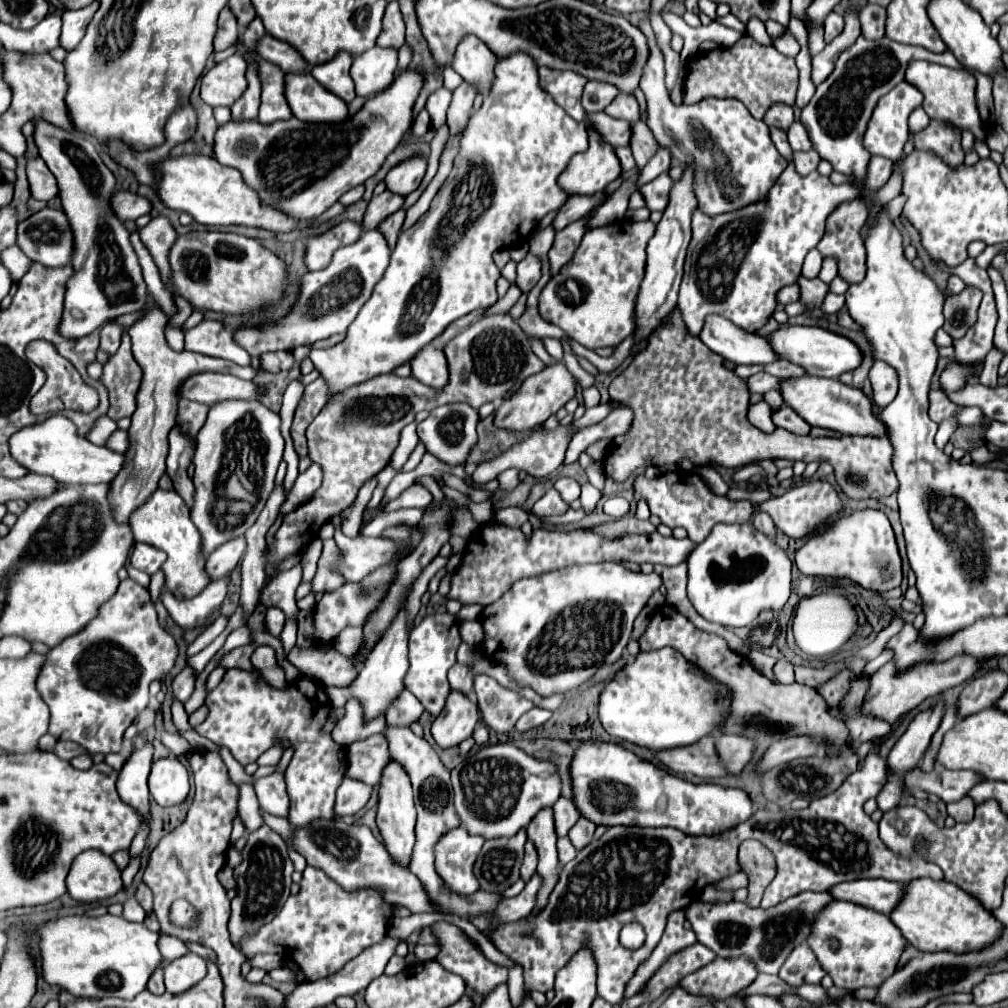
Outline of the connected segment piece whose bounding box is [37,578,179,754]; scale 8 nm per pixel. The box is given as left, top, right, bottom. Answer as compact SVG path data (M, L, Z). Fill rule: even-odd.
M125 578L119 584L115 596L99 608L97 618L85 630L69 636L47 652L45 664L37 678L37 692L51 710L49 734L53 734L57 740L73 740L89 754L119 752L125 730L133 718L147 708L149 682L161 678L161 674L167 674L175 666L177 656L179 646L175 638L159 626L149 588L137 584L135 580L131 582L131 578Z

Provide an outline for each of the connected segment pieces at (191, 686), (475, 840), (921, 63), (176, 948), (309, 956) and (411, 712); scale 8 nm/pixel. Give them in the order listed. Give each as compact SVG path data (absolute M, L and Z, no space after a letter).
M185 668L175 680L173 680L173 698L179 700L181 704L185 704L189 700L189 696L195 690L195 678L193 672L189 668Z
M459 826L447 832L447 836L441 836L439 842L435 844L435 870L439 872L441 880L447 886L451 886L451 892L459 892L461 896L465 896L479 890L479 882L475 880L475 874L473 874L473 864L483 842L485 842L483 836L471 836L463 826Z
M915 60L907 66L905 80L921 90L925 96L923 108L929 114L929 118L949 120L959 130L971 130L975 138L985 138L987 124L981 122L977 106L975 106L975 78L973 74L965 70L951 70L947 66L927 62L927 60Z
M163 932L159 934L159 950L163 952L163 958L167 962L171 962L171 960L175 960L175 958L179 958L183 954L187 954L187 948L185 948L185 944L179 938L167 936Z
M307 866L297 896L289 896L281 912L265 924L255 936L247 936L241 942L241 952L251 958L255 954L271 952L283 960L295 960L307 980L319 980L335 974L343 964L359 956L359 952L385 940L387 922L391 918L391 904L373 890L345 892L323 870Z
M403 690L403 694L387 710L387 726L409 728L413 722L419 722L423 712L423 704L411 692Z

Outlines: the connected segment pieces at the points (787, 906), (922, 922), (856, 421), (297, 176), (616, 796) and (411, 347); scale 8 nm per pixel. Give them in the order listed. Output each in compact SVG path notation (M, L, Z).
M801 892L797 896L779 902L777 906L763 910L751 908L747 902L725 902L725 904L709 904L709 902L693 902L685 916L691 922L697 940L711 948L721 958L741 958L745 956L757 968L757 972L777 974L787 954L793 952L799 944L807 944L811 936L811 928L819 916L819 912L831 904L835 898L829 892Z
M931 878L911 880L903 900L889 918L905 940L921 952L977 952L979 948L991 946L1003 934L1003 924L995 922L993 914L975 896L959 890L951 882Z
M803 376L803 378L791 378L781 382L781 396L785 404L795 408L795 412L811 426L837 430L841 434L851 436L885 436L887 428L879 420L879 416L873 412L871 400L857 388L845 386L839 380L831 378L817 378L817 376Z
M405 70L387 90L369 98L353 118L339 124L303 122L303 130L291 130L289 120L271 124L229 120L215 132L215 158L237 168L265 204L297 220L315 218L381 168L413 122L413 104L421 86L421 74Z
M577 742L575 744L575 756L571 762L571 776L573 776L573 788L575 788L575 804L581 812L581 816L589 818L595 824L605 826L671 826L685 834L693 836L713 836L719 832L725 832L729 828L735 828L737 824L745 822L753 814L751 800L747 792L739 788L723 788L719 784L691 784L679 776L673 776L651 762L641 760L633 752L621 748L615 742Z
M517 52L515 56L499 60L495 76L497 80L491 94L471 116L461 136L459 154L455 156L451 174L435 194L429 212L421 216L409 230L399 234L381 282L375 286L373 296L365 302L359 316L349 326L345 340L333 348L311 350L309 358L329 388L327 402L355 384L363 384L373 376L393 372L397 366L409 362L433 338L437 338L447 324L473 312L475 308L495 304L495 282L499 278L499 268L493 264L491 254L501 246L507 246L507 242L521 240L519 230L523 228L525 218L529 236L545 214L557 210L567 200L567 194L557 186L557 176L565 170L571 156L587 150L587 126L567 116L565 110L539 88L537 66L531 56Z

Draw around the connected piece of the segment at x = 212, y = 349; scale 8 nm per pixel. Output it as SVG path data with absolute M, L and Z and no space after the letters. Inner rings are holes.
M203 320L195 328L185 330L185 348L213 358L225 358L241 366L249 366L251 358L243 346L235 342L235 336L219 320Z

